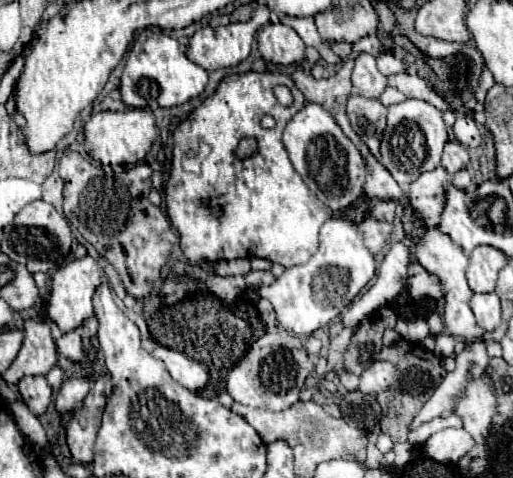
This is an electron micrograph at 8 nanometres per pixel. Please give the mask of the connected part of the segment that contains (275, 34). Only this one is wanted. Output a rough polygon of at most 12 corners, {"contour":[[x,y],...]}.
{"contour":[[281,22],[265,24],[257,36],[269,64],[299,64],[305,44]]}

